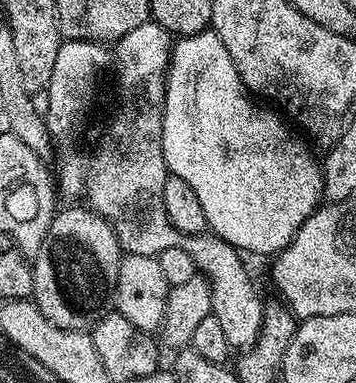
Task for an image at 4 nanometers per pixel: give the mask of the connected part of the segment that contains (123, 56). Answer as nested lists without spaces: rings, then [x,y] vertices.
[[[152,20],[141,23],[141,27],[133,27],[129,35],[114,42],[113,67],[115,63],[115,73],[119,76],[119,106],[91,162],[90,159],[86,162],[86,204],[111,223],[124,254],[158,257],[165,247],[174,245],[181,247],[181,251],[189,251],[196,270],[211,283],[211,316],[221,323],[221,331],[232,350],[242,351],[257,339],[263,326],[265,305],[259,302],[247,278],[240,250],[210,232],[177,231],[165,215],[163,188],[169,174],[161,131],[172,44],[172,34]]]

